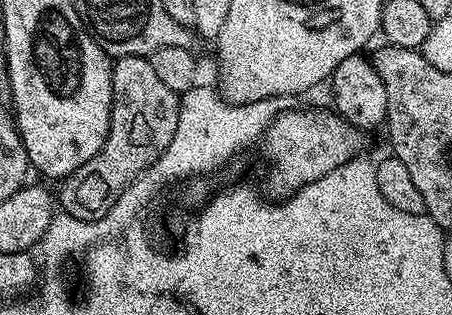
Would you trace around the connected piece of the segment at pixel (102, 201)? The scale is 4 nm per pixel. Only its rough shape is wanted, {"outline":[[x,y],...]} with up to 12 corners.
{"outline":[[149,58],[112,67],[110,132],[61,180],[65,214],[96,221],[176,133],[179,96]]}

